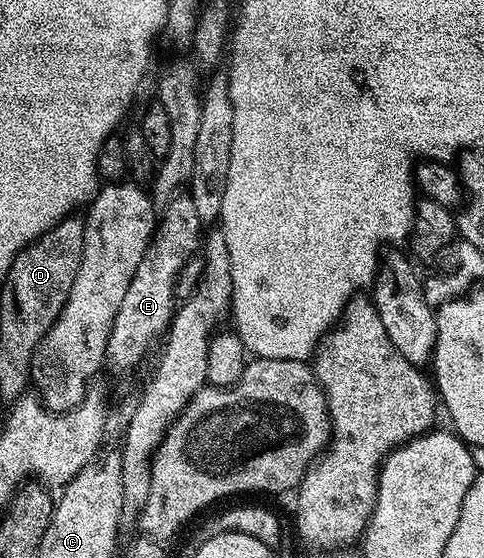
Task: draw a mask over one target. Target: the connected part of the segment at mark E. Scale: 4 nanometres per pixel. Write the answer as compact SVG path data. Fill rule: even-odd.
M188 194L172 197L162 208L165 209L160 209L157 227L153 229L153 236L143 254L143 262L139 262L135 278L131 278L131 286L127 286L127 294L111 326L107 360L117 368L139 367L145 355L152 350L157 336L159 340L168 333L169 323L175 315L175 301L178 299L177 275L184 270L193 251L196 248L198 251L203 236L201 219L199 214L195 214L195 202Z

